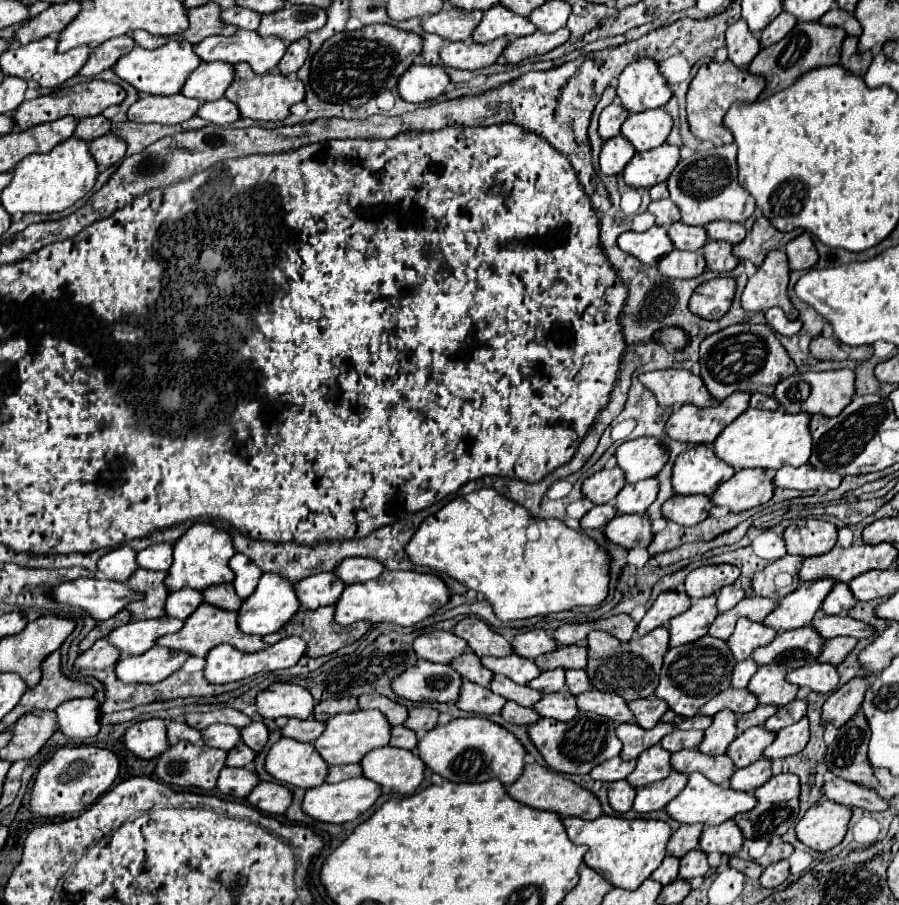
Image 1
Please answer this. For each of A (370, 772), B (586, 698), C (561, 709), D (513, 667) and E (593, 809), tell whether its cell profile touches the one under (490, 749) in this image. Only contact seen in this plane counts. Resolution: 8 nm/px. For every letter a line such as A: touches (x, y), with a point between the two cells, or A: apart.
A: touches (421, 759)
B: apart
C: apart
D: apart
E: touches (516, 778)

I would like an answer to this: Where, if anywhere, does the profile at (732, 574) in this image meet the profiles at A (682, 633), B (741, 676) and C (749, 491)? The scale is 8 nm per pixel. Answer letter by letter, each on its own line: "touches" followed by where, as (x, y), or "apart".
A: touches (703, 597)
B: apart
C: apart

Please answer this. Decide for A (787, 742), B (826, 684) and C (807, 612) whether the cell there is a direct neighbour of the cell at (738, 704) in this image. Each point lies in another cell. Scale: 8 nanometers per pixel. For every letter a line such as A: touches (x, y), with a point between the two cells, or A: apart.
A: apart
B: apart
C: apart

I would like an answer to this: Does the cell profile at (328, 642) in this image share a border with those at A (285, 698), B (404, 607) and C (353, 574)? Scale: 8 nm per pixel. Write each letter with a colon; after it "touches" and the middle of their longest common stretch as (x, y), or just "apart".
A: apart
B: touches (350, 624)
C: apart

